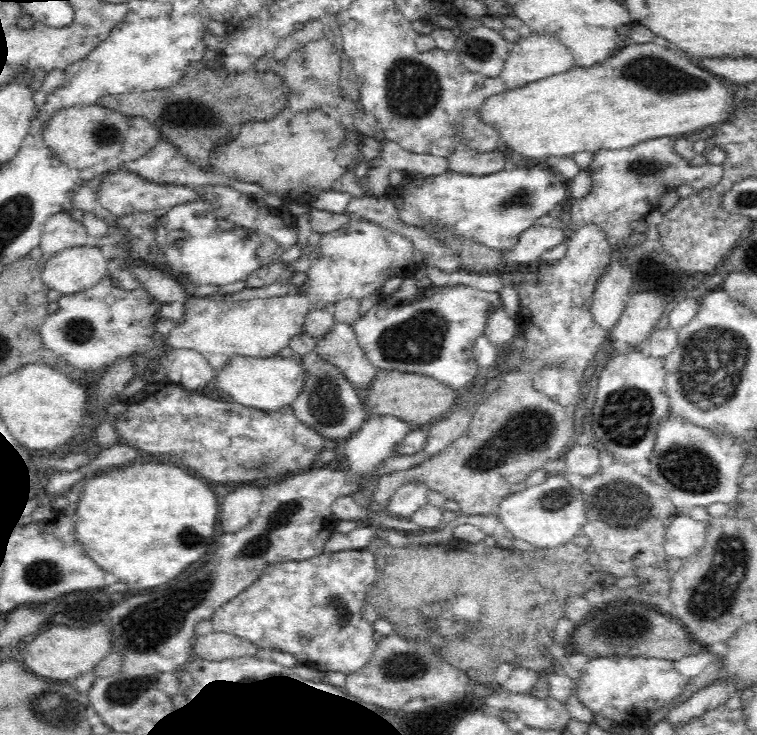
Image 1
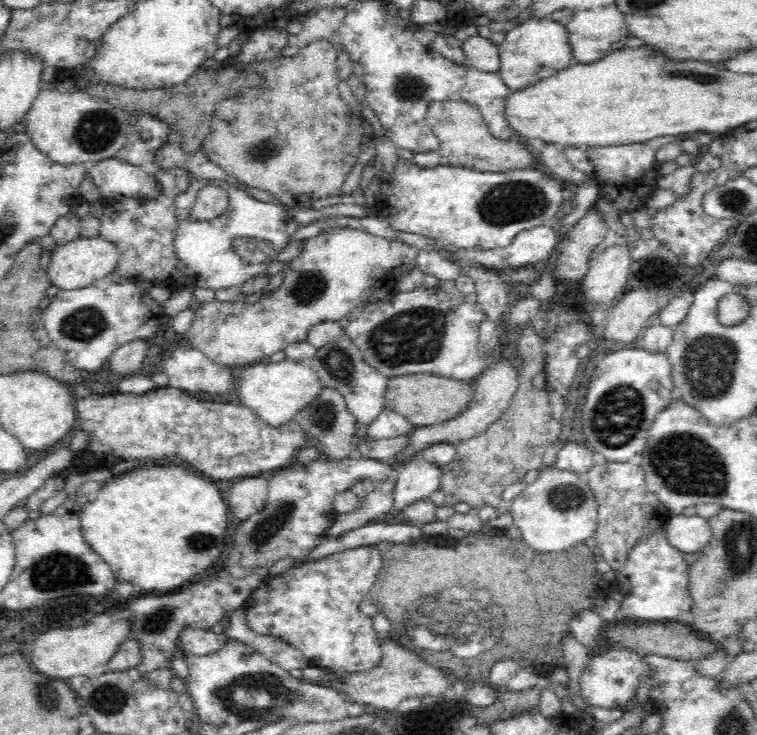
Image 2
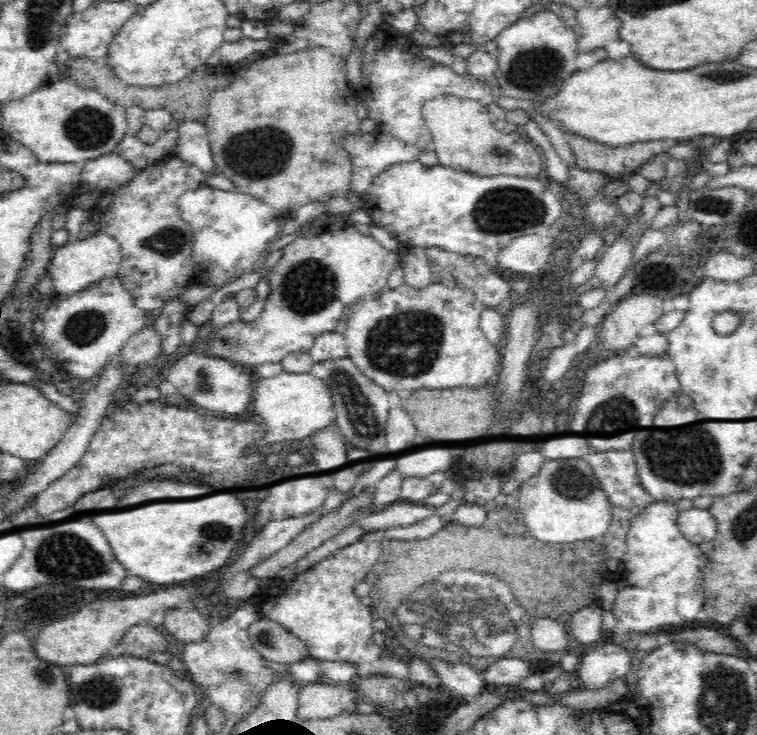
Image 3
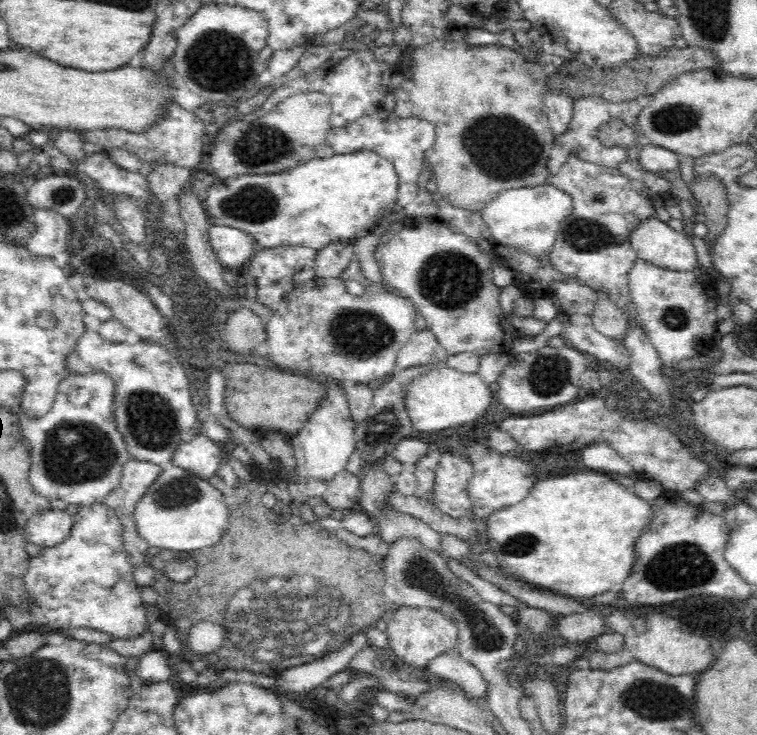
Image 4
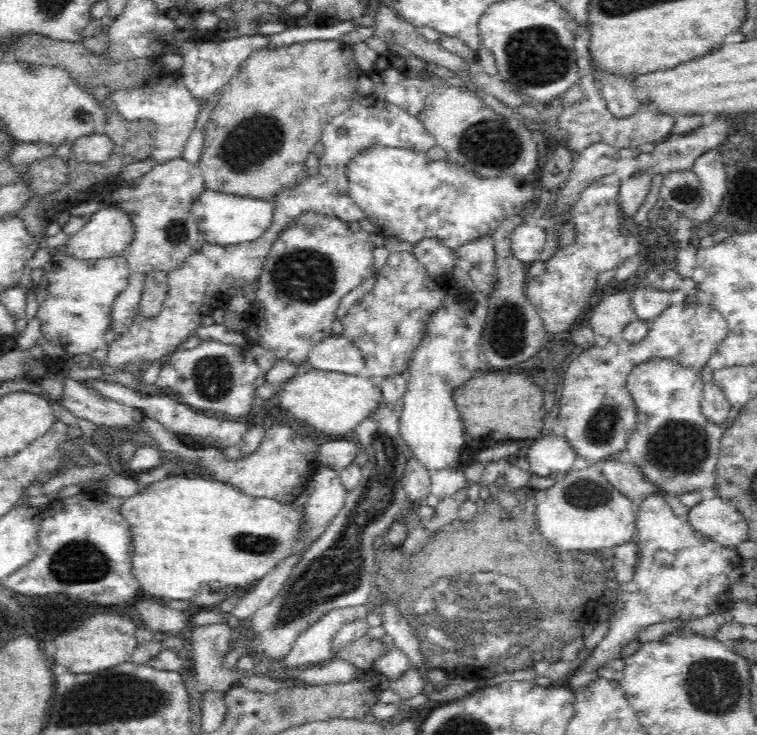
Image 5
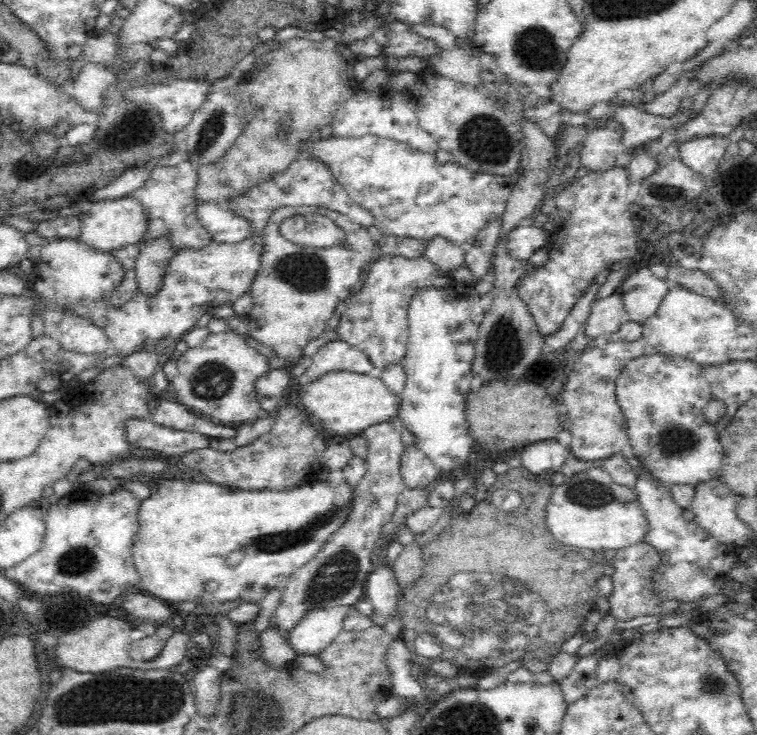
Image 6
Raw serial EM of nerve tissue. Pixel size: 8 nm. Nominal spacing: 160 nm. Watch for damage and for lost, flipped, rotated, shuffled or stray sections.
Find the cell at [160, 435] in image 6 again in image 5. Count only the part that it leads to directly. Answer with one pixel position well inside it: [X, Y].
[89, 405]

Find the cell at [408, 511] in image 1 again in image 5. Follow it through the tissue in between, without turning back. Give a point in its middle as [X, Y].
[429, 423]

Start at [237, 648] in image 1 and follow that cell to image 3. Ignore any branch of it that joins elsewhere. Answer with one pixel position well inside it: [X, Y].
[188, 627]

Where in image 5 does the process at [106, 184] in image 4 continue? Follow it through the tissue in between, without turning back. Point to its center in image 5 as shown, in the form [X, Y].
[678, 153]

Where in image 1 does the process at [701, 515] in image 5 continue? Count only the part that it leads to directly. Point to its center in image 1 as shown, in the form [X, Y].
[685, 537]

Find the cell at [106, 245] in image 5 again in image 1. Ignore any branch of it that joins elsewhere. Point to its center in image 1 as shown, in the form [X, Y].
[78, 269]

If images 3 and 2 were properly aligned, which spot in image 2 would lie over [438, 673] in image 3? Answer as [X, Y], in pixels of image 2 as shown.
[438, 677]

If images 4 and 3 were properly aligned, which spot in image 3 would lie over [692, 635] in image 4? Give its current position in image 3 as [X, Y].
[62, 623]

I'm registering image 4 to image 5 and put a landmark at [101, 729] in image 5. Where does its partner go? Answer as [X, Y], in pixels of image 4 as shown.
[655, 729]

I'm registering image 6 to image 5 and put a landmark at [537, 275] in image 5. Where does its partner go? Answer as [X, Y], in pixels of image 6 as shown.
[537, 275]

